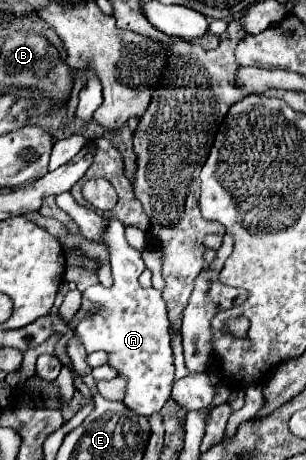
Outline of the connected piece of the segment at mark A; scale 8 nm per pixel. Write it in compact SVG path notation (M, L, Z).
M117 219L107 221L109 225L103 235L103 243L111 253L111 271L115 283L109 289L94 285L83 292L85 299L93 303L93 311L89 311L87 317L79 321L77 337L83 341L87 353L107 353L107 365L111 365L127 379L127 393L123 399L125 407L143 417L149 417L151 413L159 411L171 397L175 367L173 351L169 345L169 317L161 291L155 287L143 289L139 285L139 275L145 271L141 251L129 247L123 235L123 225Z

